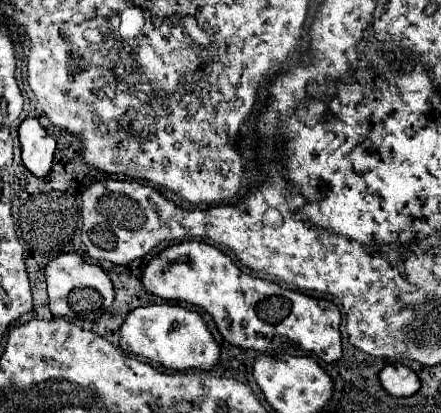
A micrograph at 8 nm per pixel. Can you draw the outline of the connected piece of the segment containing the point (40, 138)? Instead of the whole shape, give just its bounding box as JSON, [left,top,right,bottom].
[18,119,56,177]

